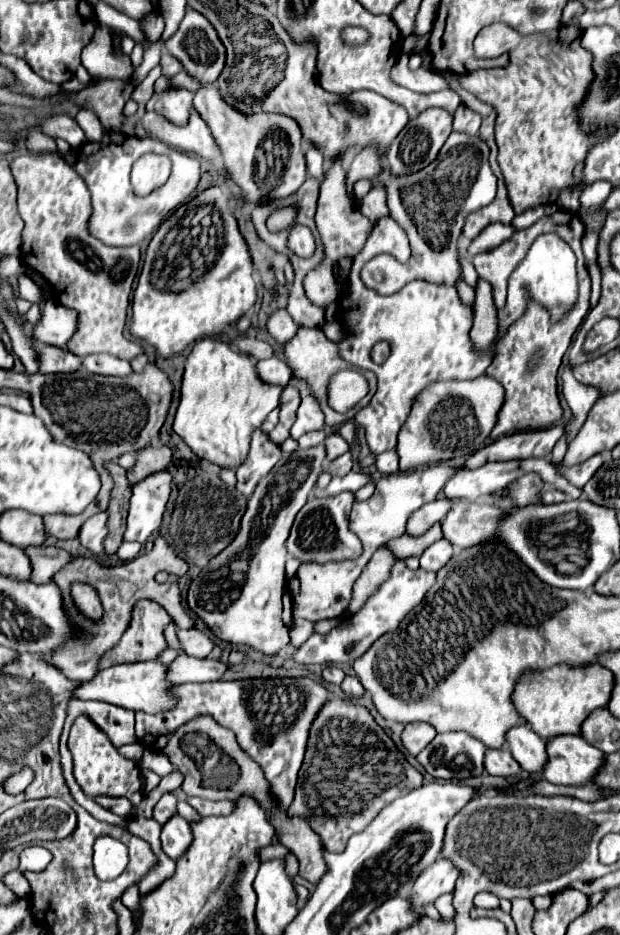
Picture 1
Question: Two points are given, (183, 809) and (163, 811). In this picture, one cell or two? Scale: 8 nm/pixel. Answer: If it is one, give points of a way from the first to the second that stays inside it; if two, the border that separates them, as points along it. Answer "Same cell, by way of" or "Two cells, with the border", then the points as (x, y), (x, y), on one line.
Two cells, with the border (176, 814), (176, 803), (178, 802), (178, 794)

